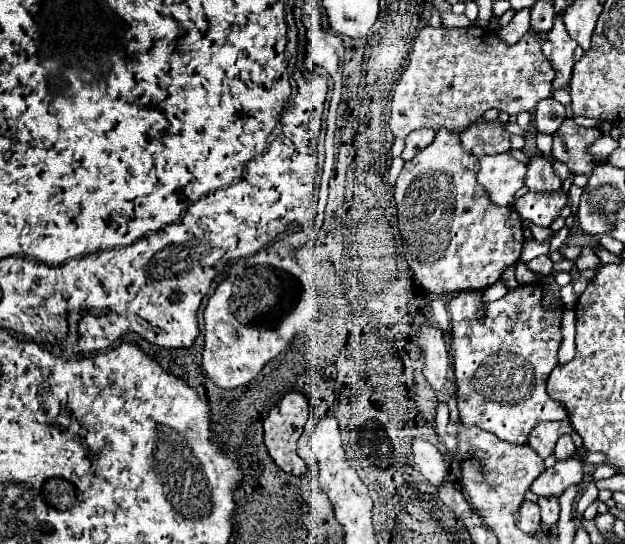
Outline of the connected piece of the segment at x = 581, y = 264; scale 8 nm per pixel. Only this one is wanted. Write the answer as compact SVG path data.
M583 247L579 258L576 260L576 266L580 271L595 269L600 267L601 261L590 247Z

